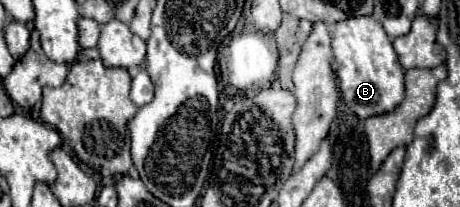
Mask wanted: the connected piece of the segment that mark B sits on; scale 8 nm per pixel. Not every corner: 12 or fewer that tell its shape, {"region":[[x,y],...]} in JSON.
{"region":[[373,16],[337,22],[331,48],[359,118],[403,102],[405,70]]}

